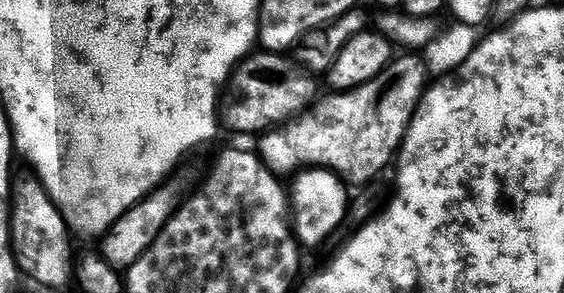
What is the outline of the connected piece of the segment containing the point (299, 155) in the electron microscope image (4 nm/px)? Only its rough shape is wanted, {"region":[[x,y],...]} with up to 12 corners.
{"region":[[408,55],[259,137],[277,174],[368,184],[393,163],[420,98]]}

